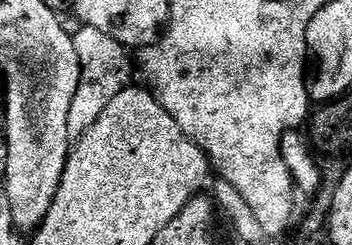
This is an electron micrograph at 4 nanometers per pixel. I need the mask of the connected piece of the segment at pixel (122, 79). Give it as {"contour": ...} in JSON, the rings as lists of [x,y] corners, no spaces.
{"contour":[[[81,26],[78,31],[73,34],[73,41],[79,57],[80,79],[74,103],[71,104],[70,119],[67,120],[69,136],[74,139],[81,137],[97,122],[98,117],[110,105],[110,101],[131,84],[132,77],[132,67],[125,54],[125,46],[110,39],[102,31],[88,26]]]}

